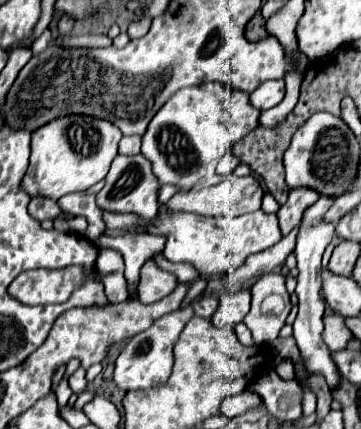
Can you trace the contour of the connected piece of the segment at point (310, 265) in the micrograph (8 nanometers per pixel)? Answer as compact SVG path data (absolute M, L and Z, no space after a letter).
M319 197L319 201L305 211L305 217L301 221L301 231L299 231L299 239L297 239L297 247L295 247L297 269L299 269L299 277L297 277L299 313L297 313L297 319L293 323L293 337L297 341L301 357L305 359L305 367L309 371L323 373L327 377L327 385L335 389L339 385L339 373L337 373L337 367L331 363L331 355L327 351L327 345L321 339L323 311L325 311L325 301L321 297L321 255L323 255L325 247L331 243L331 237L335 231L333 223L323 223L323 213L331 205L333 205L333 199Z

